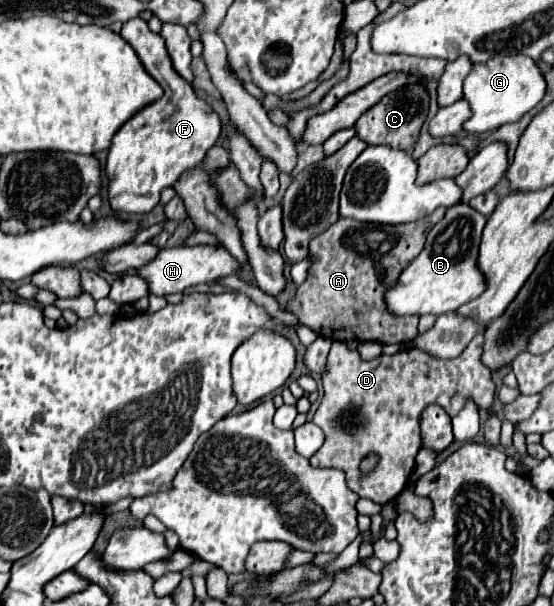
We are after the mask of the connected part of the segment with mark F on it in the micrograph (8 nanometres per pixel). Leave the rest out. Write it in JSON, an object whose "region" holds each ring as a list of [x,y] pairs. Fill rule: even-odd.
{"region":[[[142,18],[124,24],[122,38],[134,48],[144,70],[162,86],[164,94],[138,110],[114,134],[104,168],[108,178],[108,202],[114,212],[146,214],[160,202],[160,192],[174,186],[184,170],[202,164],[206,152],[220,138],[222,122],[218,114],[194,94],[192,84],[184,84],[184,80],[172,72],[162,36],[150,32]]]}

